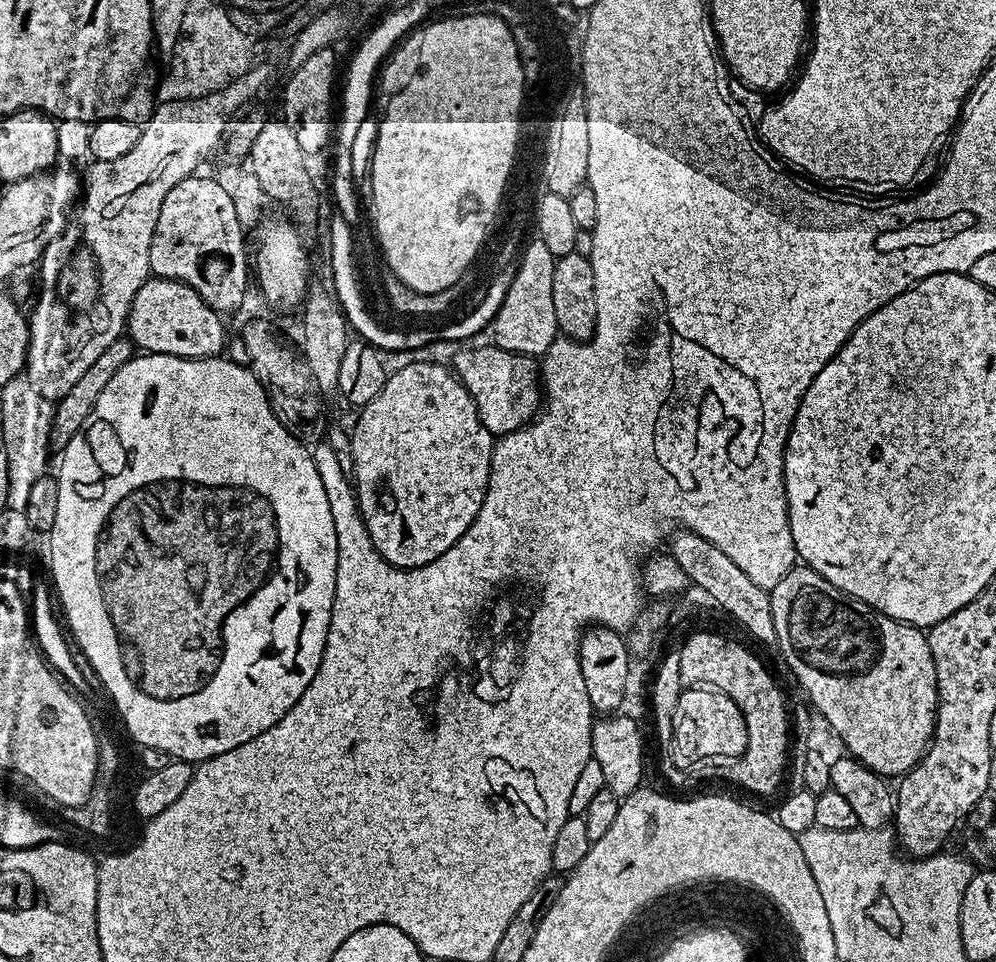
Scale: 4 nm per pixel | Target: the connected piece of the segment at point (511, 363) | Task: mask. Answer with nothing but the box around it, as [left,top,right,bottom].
[454,342,542,438]

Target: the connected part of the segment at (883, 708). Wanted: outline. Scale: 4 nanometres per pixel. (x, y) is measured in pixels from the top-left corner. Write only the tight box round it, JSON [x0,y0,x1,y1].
[770,566,936,778]

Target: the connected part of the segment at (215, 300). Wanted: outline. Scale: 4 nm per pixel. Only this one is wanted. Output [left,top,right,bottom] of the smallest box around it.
[148,174,250,312]

